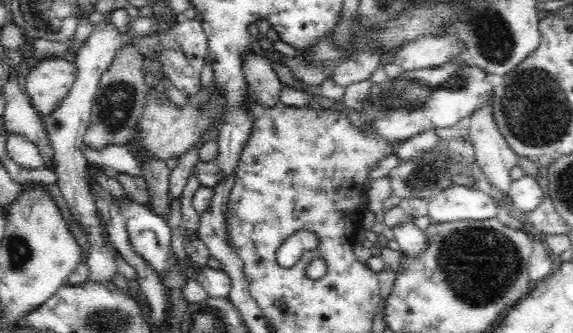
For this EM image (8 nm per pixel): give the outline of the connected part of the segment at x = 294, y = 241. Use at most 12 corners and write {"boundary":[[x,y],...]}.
{"boundary":[[300,230],[278,248],[279,269],[292,268],[311,254],[320,239]]}

